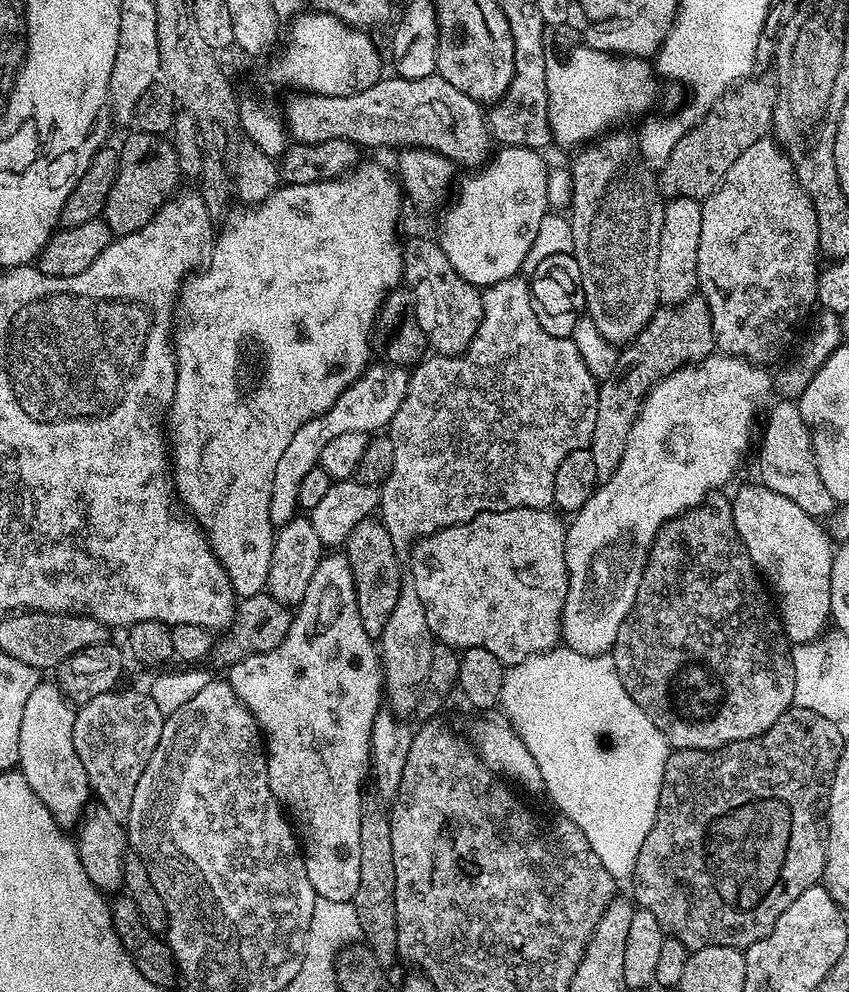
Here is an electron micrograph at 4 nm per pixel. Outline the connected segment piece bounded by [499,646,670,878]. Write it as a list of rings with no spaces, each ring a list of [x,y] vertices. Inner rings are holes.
[[[557,646],[550,652],[538,652],[522,662],[511,665],[505,671],[499,707],[504,708],[505,714],[508,715],[505,716],[507,723],[513,725],[517,734],[522,738],[522,742],[526,742],[526,750],[530,750],[530,754],[534,754],[534,762],[538,762],[540,780],[542,785],[544,784],[545,790],[548,791],[549,798],[564,811],[561,813],[567,819],[573,820],[579,826],[582,834],[586,836],[586,842],[590,842],[594,854],[598,854],[602,866],[606,866],[606,870],[610,870],[612,876],[617,878],[631,877],[634,862],[638,858],[638,850],[642,850],[642,842],[646,842],[646,834],[650,834],[650,826],[654,826],[670,745],[667,738],[658,730],[655,720],[645,714],[642,706],[638,706],[638,702],[634,702],[634,698],[630,698],[630,694],[626,694],[626,690],[618,678],[618,670],[614,666],[611,655],[587,656],[586,654],[578,654],[567,646]]]

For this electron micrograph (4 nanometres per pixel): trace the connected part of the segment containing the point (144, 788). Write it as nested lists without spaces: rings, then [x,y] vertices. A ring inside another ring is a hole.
[[[227,679],[212,680],[209,684],[201,683],[189,701],[167,713],[162,726],[162,738],[158,738],[158,746],[154,754],[150,754],[150,762],[146,762],[142,778],[138,778],[138,790],[134,790],[134,806],[130,806],[126,821],[131,851],[142,858],[146,874],[150,874],[150,882],[154,884],[154,890],[164,903],[166,929],[168,928],[166,943],[172,955],[180,960],[180,968],[183,968],[183,972],[188,972],[188,976],[196,976],[196,968],[200,968],[204,960],[212,960],[212,957],[220,960],[220,956],[224,956],[224,936],[228,936],[228,948],[232,948],[232,944],[240,944],[240,940],[232,940],[232,932],[228,932],[228,928],[240,928],[240,932],[248,932],[248,936],[252,936],[256,944],[264,944],[264,948],[268,948],[264,956],[272,956],[272,948],[276,948],[276,944],[280,944],[280,956],[284,956],[284,948],[290,954],[292,946],[297,945],[304,937],[302,930],[304,924],[310,922],[308,911],[312,910],[312,895],[316,892],[310,886],[310,878],[306,878],[302,845],[293,825],[290,820],[288,825],[287,819],[289,820],[289,817],[285,809],[268,785],[266,744],[256,719],[252,717],[252,711],[236,697]]]

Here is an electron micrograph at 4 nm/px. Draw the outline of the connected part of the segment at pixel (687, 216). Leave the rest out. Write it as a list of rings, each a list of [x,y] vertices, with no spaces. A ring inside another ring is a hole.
[[[672,198],[664,205],[662,218],[662,238],[658,238],[658,294],[659,303],[680,304],[697,295],[698,278],[698,238],[702,238],[701,201],[690,198]]]

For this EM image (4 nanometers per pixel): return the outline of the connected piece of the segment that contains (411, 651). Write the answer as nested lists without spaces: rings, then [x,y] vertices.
[[[411,582],[405,583],[403,587],[401,587],[400,593],[398,594],[398,602],[394,602],[394,610],[390,610],[390,618],[386,618],[386,626],[384,627],[384,632],[378,638],[378,655],[382,661],[382,688],[386,693],[387,703],[388,700],[390,703],[392,703],[392,705],[390,705],[391,711],[395,713],[397,717],[407,717],[407,712],[408,715],[415,713],[418,702],[420,701],[420,691],[426,682],[426,674],[430,674],[430,654],[432,653],[433,643],[434,637],[432,635],[432,631],[430,630],[430,626],[426,626],[426,610],[422,606],[422,598],[418,598],[416,587],[412,585]]]

